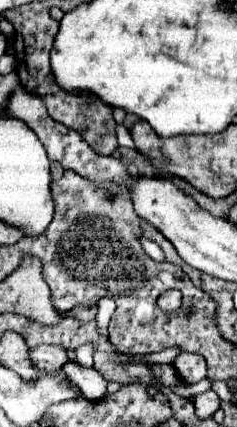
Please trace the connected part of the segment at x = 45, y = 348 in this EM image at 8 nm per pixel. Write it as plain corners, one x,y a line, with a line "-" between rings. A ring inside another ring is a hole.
39,345
35,349
31,349
31,361
35,363
35,367
47,371
47,373
55,373
61,371
63,365
69,361
67,351
59,345

